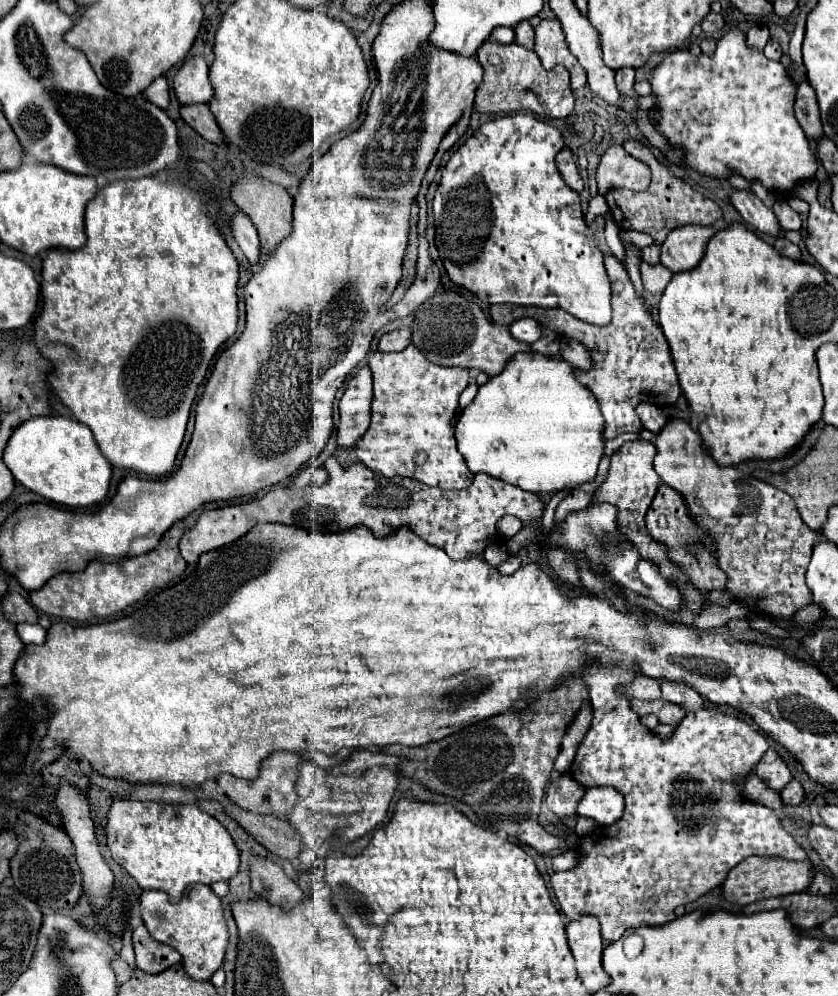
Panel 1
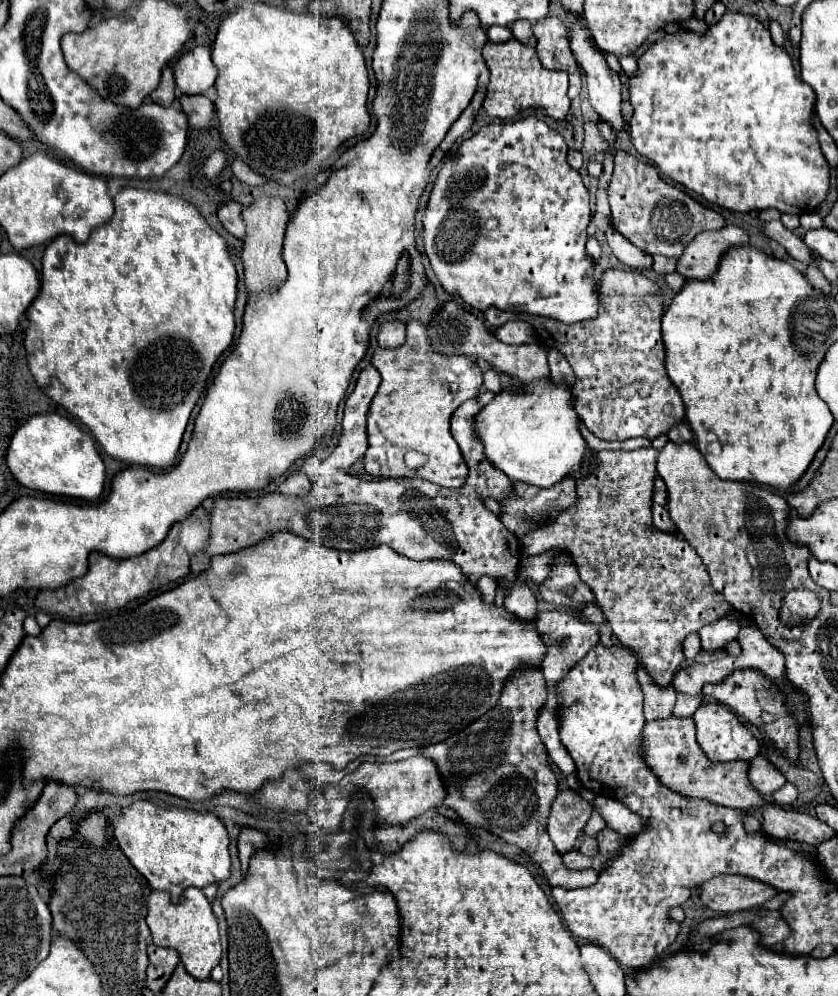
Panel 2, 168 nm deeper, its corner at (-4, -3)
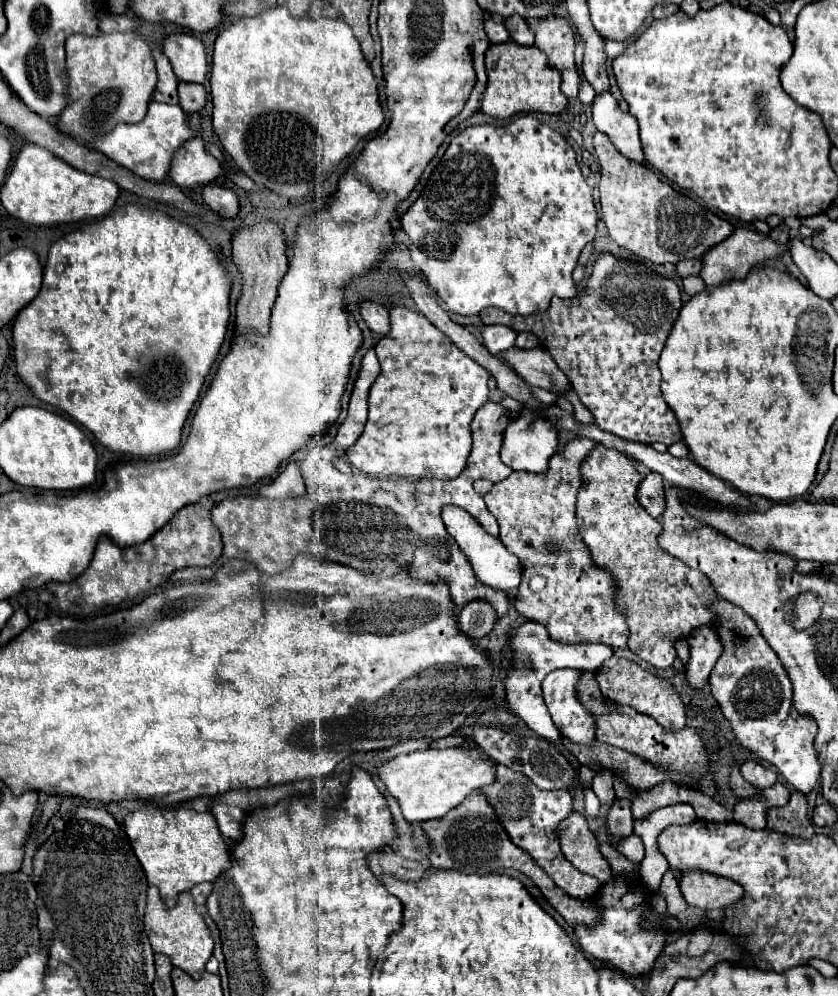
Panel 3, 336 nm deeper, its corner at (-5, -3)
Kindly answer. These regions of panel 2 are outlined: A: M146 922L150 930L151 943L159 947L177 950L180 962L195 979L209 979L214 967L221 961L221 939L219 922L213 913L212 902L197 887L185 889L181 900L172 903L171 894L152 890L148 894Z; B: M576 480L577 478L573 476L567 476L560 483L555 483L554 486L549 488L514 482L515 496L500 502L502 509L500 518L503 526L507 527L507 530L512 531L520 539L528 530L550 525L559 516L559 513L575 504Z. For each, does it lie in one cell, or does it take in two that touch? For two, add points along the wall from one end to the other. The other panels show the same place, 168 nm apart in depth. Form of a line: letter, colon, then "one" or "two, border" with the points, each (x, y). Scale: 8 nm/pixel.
A: one
B: one

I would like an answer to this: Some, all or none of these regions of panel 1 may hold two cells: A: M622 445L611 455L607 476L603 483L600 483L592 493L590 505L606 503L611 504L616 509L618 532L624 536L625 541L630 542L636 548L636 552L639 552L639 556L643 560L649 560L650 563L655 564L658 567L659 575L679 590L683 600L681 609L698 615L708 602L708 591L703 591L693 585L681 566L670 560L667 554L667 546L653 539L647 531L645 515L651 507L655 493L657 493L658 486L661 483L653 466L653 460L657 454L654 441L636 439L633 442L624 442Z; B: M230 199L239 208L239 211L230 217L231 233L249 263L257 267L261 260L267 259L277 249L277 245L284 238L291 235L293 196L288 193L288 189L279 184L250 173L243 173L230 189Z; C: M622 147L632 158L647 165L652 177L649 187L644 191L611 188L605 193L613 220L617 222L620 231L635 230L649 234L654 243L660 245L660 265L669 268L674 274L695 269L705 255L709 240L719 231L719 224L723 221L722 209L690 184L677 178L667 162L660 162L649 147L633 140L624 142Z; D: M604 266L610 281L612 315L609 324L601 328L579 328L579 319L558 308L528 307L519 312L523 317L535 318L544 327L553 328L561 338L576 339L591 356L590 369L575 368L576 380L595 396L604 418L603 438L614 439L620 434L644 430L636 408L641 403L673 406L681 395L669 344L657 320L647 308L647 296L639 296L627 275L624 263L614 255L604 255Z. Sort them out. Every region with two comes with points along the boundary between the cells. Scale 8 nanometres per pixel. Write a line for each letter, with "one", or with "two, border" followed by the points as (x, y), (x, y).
A: one
B: two, border (239, 211), (242, 211), (247, 216), (257, 232), (261, 259)
C: two, border (718, 226), (715, 224), (685, 224), (672, 230), (666, 236), (662, 245)
D: one

